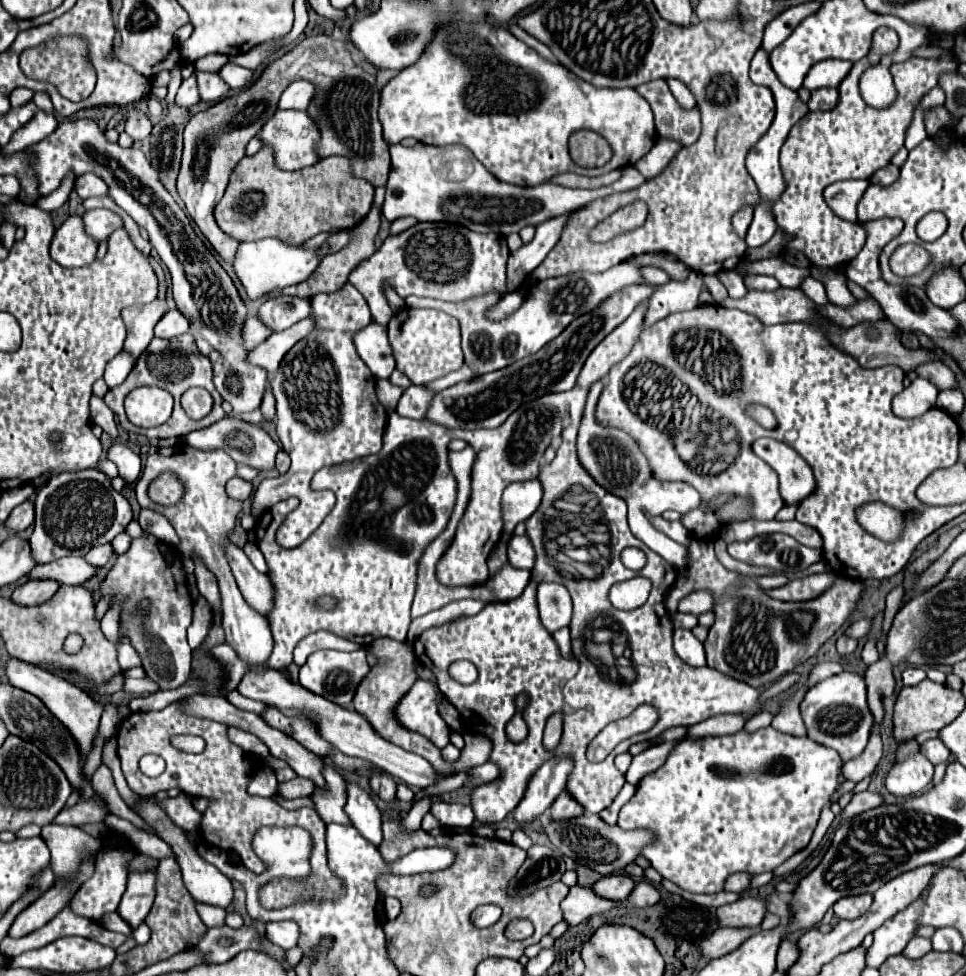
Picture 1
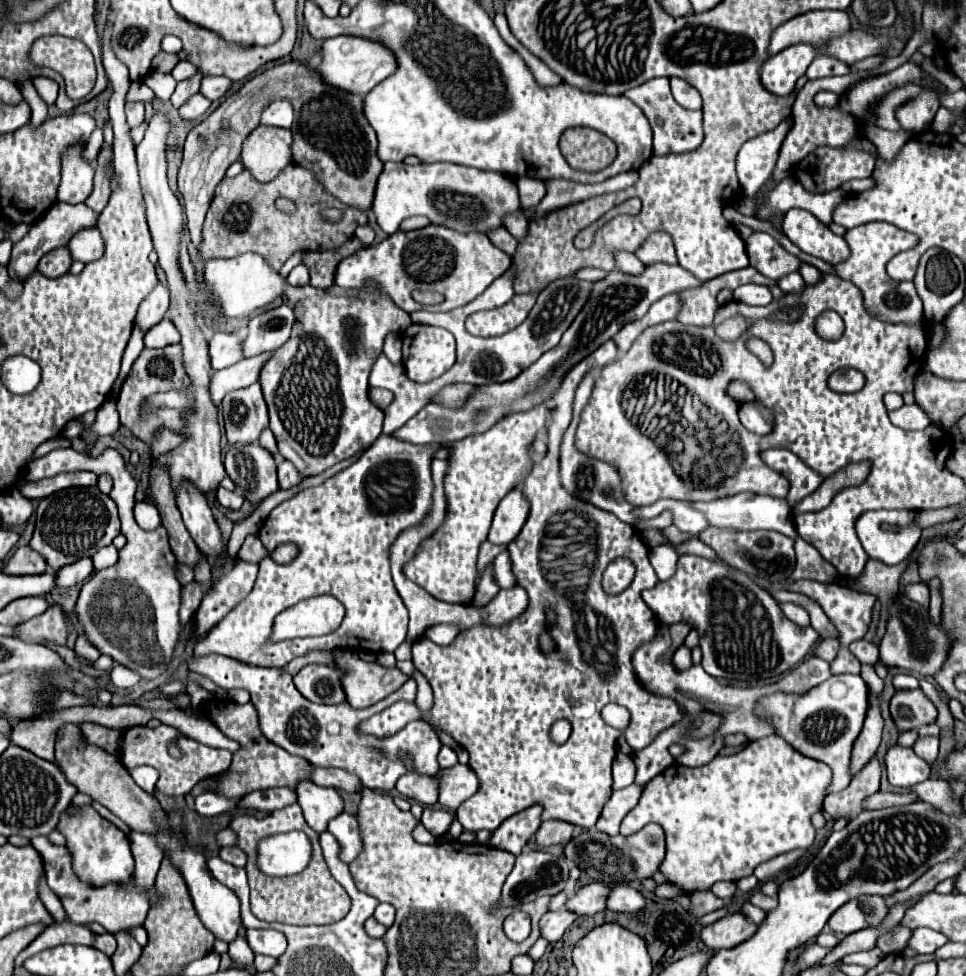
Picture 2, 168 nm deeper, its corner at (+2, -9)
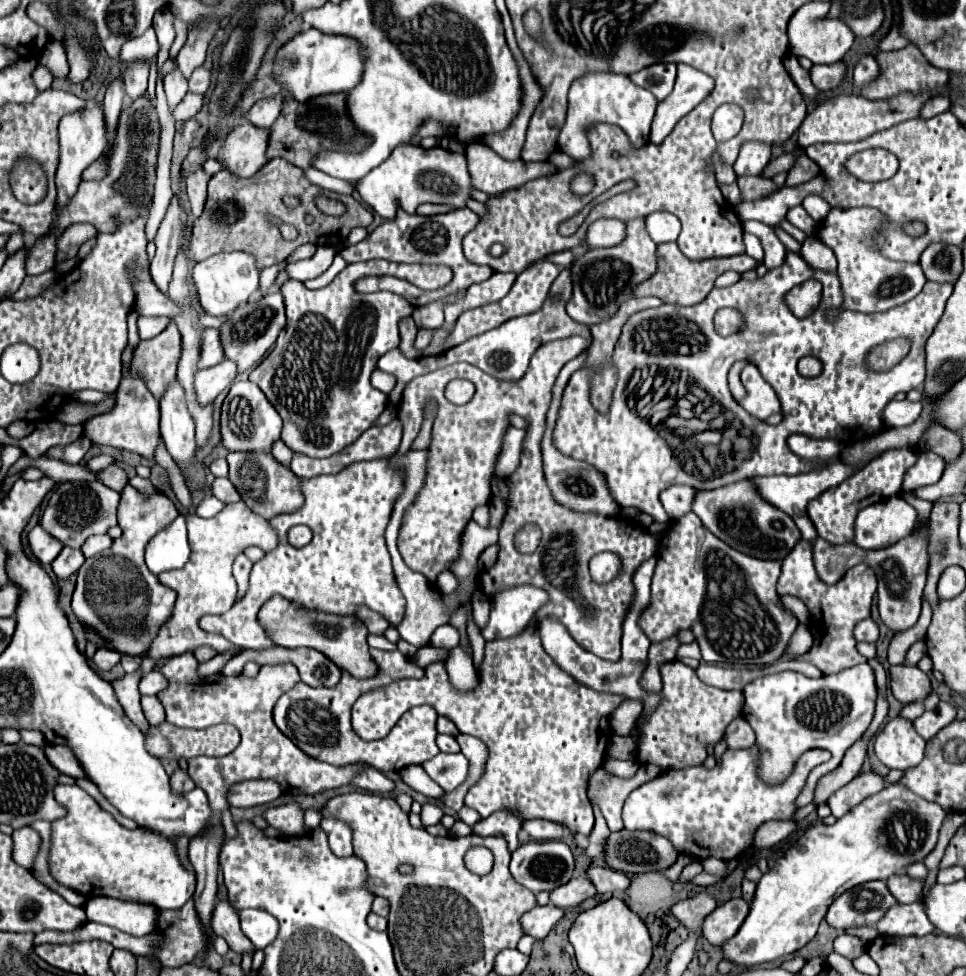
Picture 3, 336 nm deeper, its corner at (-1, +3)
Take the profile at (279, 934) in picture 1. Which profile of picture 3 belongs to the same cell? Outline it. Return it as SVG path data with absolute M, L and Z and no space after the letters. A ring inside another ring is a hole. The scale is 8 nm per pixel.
M238 910L240 928L250 938L250 942L262 950L266 948L278 934L278 920L268 912L260 910Z

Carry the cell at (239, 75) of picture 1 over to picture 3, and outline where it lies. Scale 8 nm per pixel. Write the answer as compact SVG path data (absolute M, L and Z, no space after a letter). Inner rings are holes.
M202 66L196 68L192 72L192 76L188 78L188 90L196 92L196 94L206 94L208 86L210 86L210 70L206 70Z

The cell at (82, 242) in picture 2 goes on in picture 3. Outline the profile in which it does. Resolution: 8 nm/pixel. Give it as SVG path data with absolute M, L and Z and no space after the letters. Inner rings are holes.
M72 224L66 232L62 232L56 240L56 264L64 262L64 260L72 260L80 248L80 244L84 244L84 240L88 240L88 236L96 236L96 230L90 224Z

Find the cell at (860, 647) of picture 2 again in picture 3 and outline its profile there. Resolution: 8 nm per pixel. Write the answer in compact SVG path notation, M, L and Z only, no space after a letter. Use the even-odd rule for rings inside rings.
M872 618L860 620L856 624L853 634L858 642L876 642L878 640L878 624Z

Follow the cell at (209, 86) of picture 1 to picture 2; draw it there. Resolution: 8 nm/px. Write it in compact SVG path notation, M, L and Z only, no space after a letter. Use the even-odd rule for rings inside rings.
M195 94L195 96L191 96L191 98L179 108L179 114L181 114L181 118L185 118L185 120L195 120L195 118L203 116L209 106L211 106L211 100L209 100L209 98L205 98L203 94Z

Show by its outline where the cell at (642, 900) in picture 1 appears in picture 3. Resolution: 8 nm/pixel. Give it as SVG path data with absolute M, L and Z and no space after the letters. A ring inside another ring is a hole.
M590 866L586 872L588 880L596 886L600 894L614 892L614 890L626 890L630 886L630 878L624 872L612 870L608 866Z

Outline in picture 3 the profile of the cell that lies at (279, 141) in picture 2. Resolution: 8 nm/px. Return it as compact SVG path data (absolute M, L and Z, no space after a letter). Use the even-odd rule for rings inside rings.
M246 120L238 122L218 148L216 160L230 174L238 178L250 178L262 168L264 162L268 162L266 142L268 130L252 128L252 124Z

